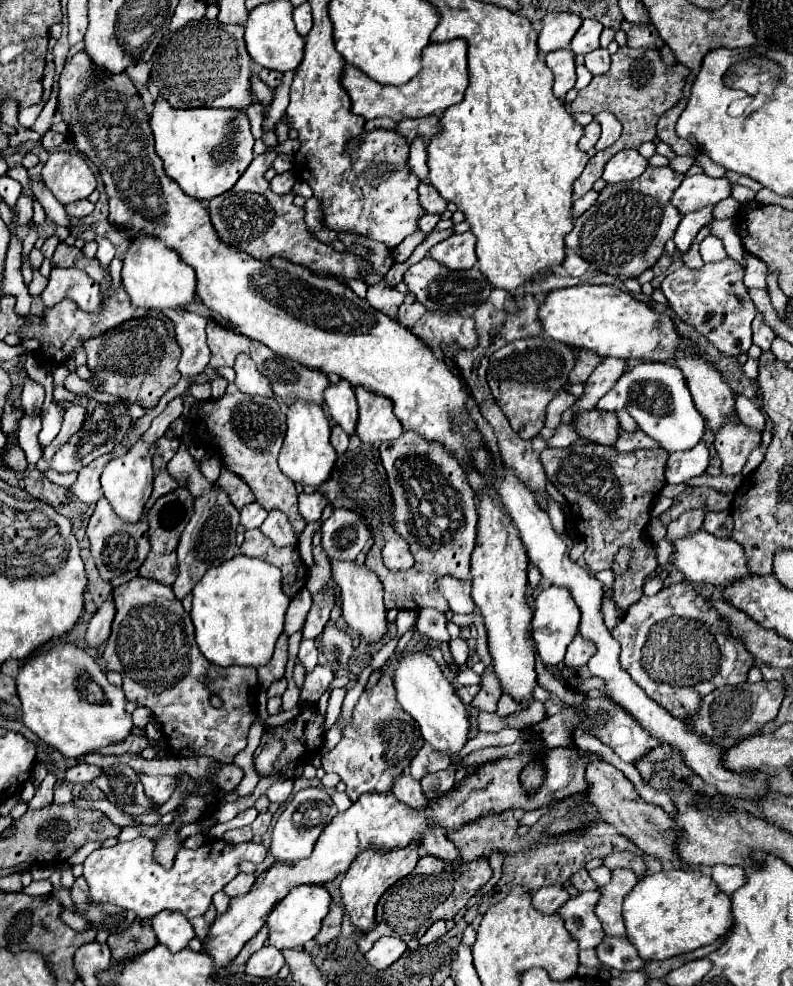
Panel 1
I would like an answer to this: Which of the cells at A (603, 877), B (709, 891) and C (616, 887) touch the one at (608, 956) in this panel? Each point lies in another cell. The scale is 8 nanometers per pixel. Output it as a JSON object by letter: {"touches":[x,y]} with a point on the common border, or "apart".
{"A":"apart","B":{"touches":[636,950]},"C":{"touches":[616,935]}}

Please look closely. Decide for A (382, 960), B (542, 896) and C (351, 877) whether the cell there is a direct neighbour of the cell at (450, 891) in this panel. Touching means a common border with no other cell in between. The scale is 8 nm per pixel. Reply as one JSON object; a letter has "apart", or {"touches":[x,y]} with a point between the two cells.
{"A":{"touches":[386,936]},"B":"apart","C":{"touches":[383,895]}}

